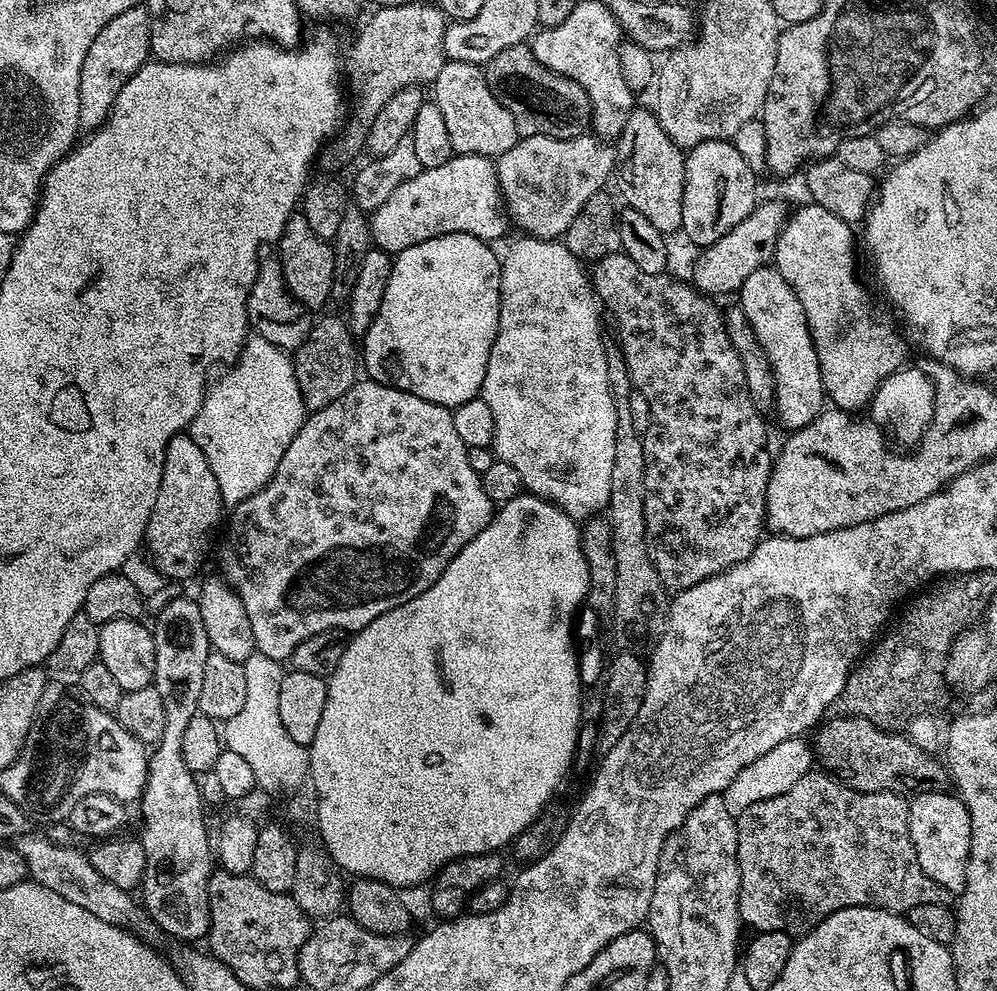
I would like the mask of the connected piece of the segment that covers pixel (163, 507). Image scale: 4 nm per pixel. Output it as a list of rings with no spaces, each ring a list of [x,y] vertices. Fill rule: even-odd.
[[[188,434],[170,438],[162,466],[162,486],[158,486],[158,498],[154,498],[154,510],[150,510],[150,522],[144,531],[144,544],[152,565],[169,581],[190,579],[196,567],[207,558],[212,548],[212,535],[219,524],[221,527],[225,512],[226,506],[222,502],[218,482],[214,479],[214,470],[210,470],[210,462],[206,462],[206,454],[202,454],[198,442],[194,442]]]

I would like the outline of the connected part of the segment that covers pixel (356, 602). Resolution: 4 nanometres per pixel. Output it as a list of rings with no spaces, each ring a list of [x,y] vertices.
[[[371,378],[357,379],[342,398],[330,402],[330,406],[315,409],[305,419],[304,425],[294,434],[294,442],[290,442],[286,454],[282,454],[282,462],[278,462],[275,476],[262,490],[258,490],[250,498],[231,509],[226,520],[228,537],[224,540],[224,572],[223,579],[232,585],[238,594],[242,606],[246,606],[246,618],[250,618],[250,630],[254,630],[256,651],[266,654],[266,658],[274,658],[281,662],[291,661],[294,650],[306,642],[314,634],[335,632],[355,634],[360,629],[374,622],[378,614],[386,614],[386,610],[394,610],[394,606],[402,606],[402,602],[410,602],[422,590],[434,586],[434,582],[446,570],[448,563],[470,543],[483,528],[494,518],[494,505],[486,498],[486,490],[480,481],[481,473],[470,466],[468,448],[458,438],[458,429],[454,426],[452,409],[441,404],[426,402],[426,398],[418,398],[418,394],[404,392],[390,384],[379,384]]]

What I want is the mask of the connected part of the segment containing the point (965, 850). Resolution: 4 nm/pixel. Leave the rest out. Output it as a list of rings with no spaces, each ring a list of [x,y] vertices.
[[[951,791],[913,795],[908,806],[908,825],[910,842],[914,842],[914,850],[918,854],[918,866],[922,866],[929,878],[938,882],[938,886],[945,888],[949,894],[960,893],[966,886],[966,862],[970,858],[970,814],[959,796]]]

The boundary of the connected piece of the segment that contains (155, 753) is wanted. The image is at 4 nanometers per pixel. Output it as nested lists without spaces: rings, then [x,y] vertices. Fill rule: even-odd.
[[[195,599],[170,601],[156,616],[152,637],[156,663],[154,686],[158,694],[162,694],[162,706],[166,709],[166,730],[162,730],[162,738],[151,749],[146,786],[138,801],[140,816],[144,819],[144,829],[138,833],[138,839],[142,850],[146,850],[142,904],[165,937],[168,935],[176,940],[203,941],[210,926],[208,883],[214,871],[214,848],[210,840],[208,844],[208,828],[204,825],[204,800],[200,797],[197,773],[191,772],[182,758],[182,738],[186,726],[190,726],[190,718],[194,718],[200,710],[202,674],[206,671],[206,658],[210,651],[199,603]]]

